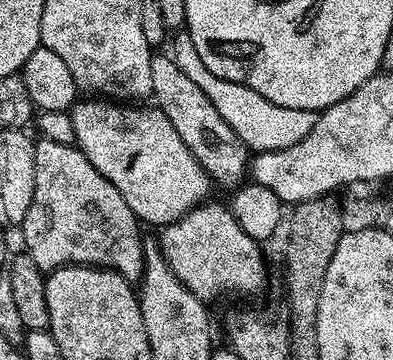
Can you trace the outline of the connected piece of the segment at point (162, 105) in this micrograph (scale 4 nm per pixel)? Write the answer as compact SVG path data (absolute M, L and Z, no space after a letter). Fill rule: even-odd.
M160 52L153 53L150 60L150 84L155 105L166 116L166 120L174 124L178 136L182 136L186 148L194 152L194 160L202 164L202 168L213 183L217 187L239 187L250 170L250 151L242 139L226 124L226 120L218 116L216 109L210 104L210 98L198 88L198 84L193 84L188 79L186 72L178 68L172 57Z

